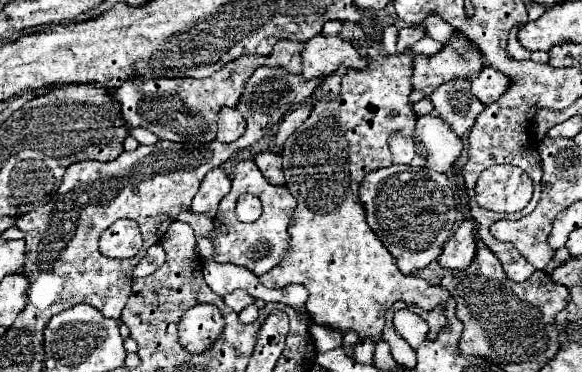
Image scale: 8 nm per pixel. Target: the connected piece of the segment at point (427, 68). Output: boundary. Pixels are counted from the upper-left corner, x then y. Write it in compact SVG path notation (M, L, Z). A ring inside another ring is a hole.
M456 31L454 37L456 39L446 43L436 55L414 55L414 89L432 95L432 91L444 81L456 77L476 77L484 69L484 55L480 55L480 49L460 31Z

